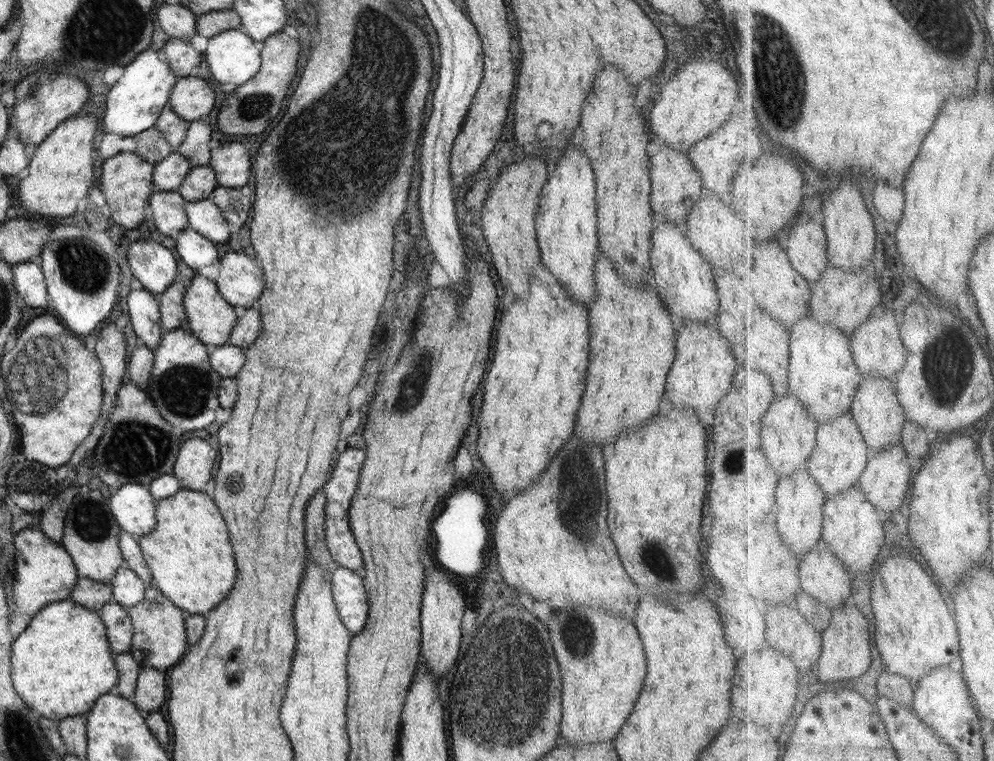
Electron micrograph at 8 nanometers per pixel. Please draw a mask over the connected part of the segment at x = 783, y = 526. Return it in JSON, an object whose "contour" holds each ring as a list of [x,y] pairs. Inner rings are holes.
{"contour":[[[806,467],[788,478],[782,478],[778,498],[780,498],[780,530],[784,530],[784,538],[792,542],[792,550],[800,554],[800,560],[804,560],[804,556],[812,552],[824,538],[822,536],[825,532],[824,510],[828,494],[822,490],[820,482],[810,474],[809,467]]]}

